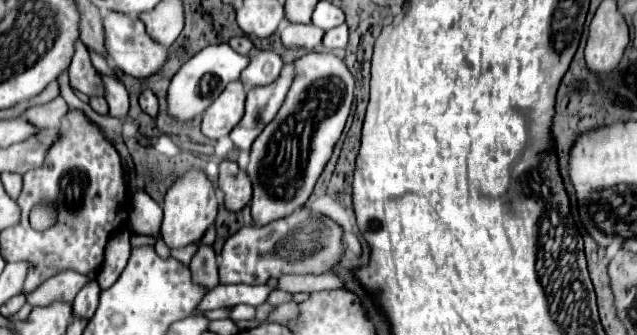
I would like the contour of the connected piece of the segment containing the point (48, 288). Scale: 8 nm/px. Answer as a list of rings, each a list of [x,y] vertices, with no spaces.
[[[73,270],[61,272],[49,280],[45,280],[45,284],[41,284],[39,288],[35,288],[33,292],[27,292],[27,304],[31,306],[47,306],[55,300],[65,300],[65,302],[73,302],[73,298],[77,296],[77,292],[89,282],[87,276],[77,274]]]

